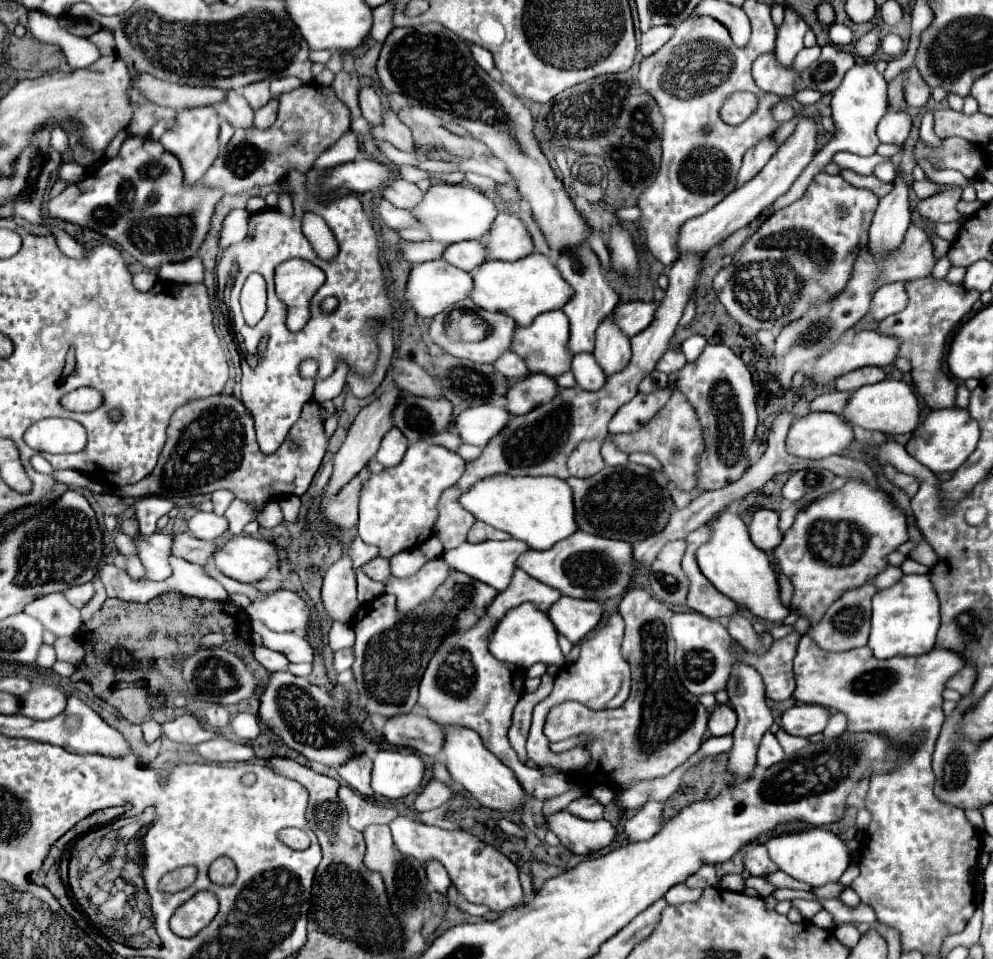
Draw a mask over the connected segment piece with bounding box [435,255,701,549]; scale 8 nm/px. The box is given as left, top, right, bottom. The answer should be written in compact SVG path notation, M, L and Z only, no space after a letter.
M683 255L673 263L669 271L669 289L667 295L661 299L661 307L655 315L655 323L647 331L641 331L639 335L631 337L631 347L633 347L631 361L627 363L625 369L607 377L607 383L599 391L585 391L579 387L561 389L551 403L545 403L527 415L511 419L511 425L507 425L483 449L481 457L467 463L467 469L459 479L459 483L447 489L439 501L439 519L435 523L435 535L441 539L445 549L455 549L461 543L465 543L467 531L475 523L475 517L459 505L459 497L465 491L469 491L473 483L497 473L531 475L531 477L553 475L559 479L569 479L571 475L591 477L605 467L599 449L607 435L607 425L615 415L615 411L635 397L641 379L655 369L655 363L659 361L663 351L667 351L669 339L673 337L675 327L683 315L691 289L699 279L699 267L701 267L701 257L689 257L689 255Z

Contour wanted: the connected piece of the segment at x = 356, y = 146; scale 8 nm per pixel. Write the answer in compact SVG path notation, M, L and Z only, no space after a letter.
M347 131L347 135L343 135L343 139L339 139L331 149L327 149L317 161L315 161L315 169L325 169L325 167L337 167L339 163L347 163L353 161L361 155L361 141L357 137L357 133Z

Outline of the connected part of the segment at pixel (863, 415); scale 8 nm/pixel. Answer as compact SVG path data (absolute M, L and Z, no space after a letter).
M883 379L881 383L865 385L853 391L841 413L841 419L851 427L859 425L867 431L881 431L885 435L903 435L911 433L919 423L919 401L907 383L897 379Z

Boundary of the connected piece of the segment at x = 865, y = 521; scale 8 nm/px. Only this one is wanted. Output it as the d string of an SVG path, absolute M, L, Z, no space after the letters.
M851 479L841 489L815 499L801 509L773 555L795 587L791 607L817 625L825 611L845 593L871 581L887 567L887 555L909 541L907 519L881 489Z

